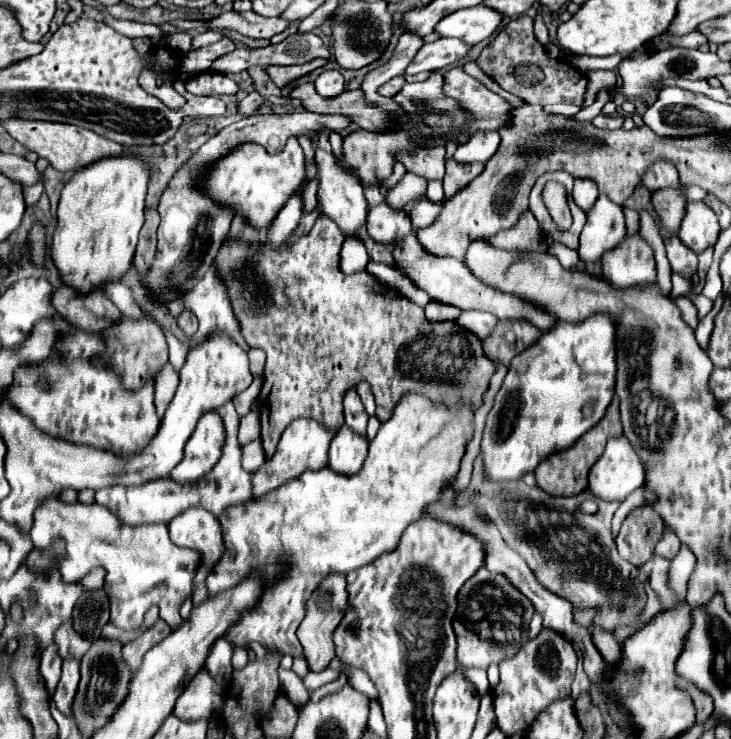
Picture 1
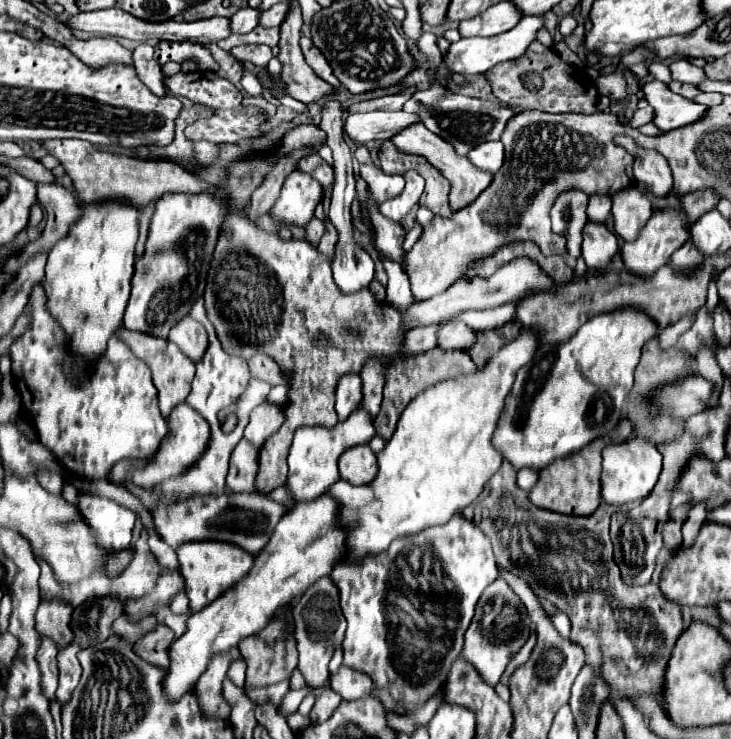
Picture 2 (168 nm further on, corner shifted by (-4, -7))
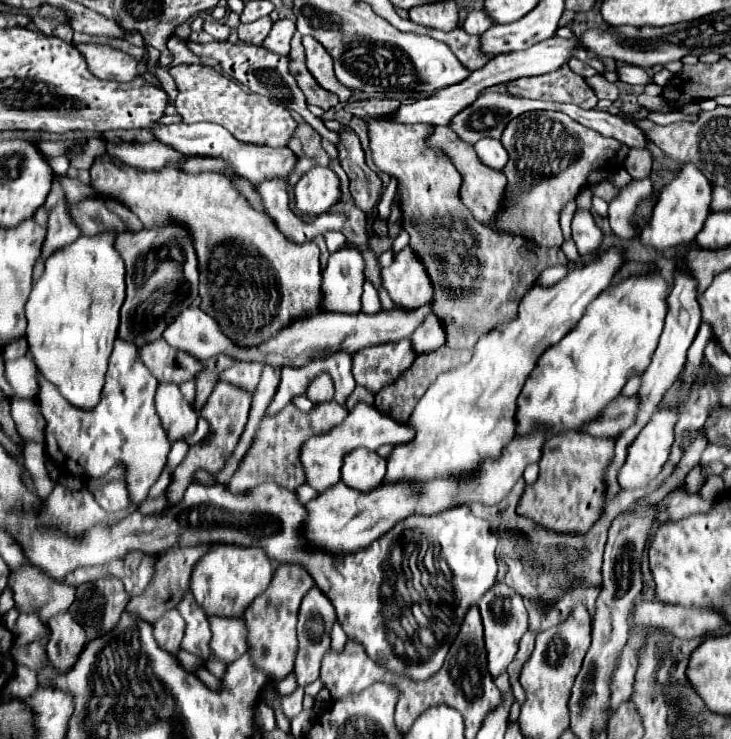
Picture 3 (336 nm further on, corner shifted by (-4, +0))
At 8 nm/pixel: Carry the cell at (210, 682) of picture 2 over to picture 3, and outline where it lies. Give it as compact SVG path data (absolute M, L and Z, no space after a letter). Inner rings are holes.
M210 617L210 623L210 647L220 661L232 663L246 653L246 625L242 617Z

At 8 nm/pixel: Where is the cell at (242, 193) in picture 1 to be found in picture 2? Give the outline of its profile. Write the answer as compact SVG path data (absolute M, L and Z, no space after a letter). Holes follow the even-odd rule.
M292 172L280 192L270 216L282 224L294 224L304 228L312 218L318 202L324 198L322 186L306 172Z

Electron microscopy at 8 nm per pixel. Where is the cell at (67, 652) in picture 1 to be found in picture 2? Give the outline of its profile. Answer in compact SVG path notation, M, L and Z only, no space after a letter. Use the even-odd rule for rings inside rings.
M60 598L42 600L36 610L36 630L42 636L52 638L58 644L58 648L64 648L64 644L68 644L74 638L68 626L70 614L72 614L72 606L66 604L64 600Z

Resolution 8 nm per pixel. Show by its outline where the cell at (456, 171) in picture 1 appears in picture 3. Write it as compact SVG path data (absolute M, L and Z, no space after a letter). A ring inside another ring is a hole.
M434 127L432 135L426 137L426 145L432 149L440 149L448 155L448 159L452 161L452 165L460 171L462 175L462 187L460 187L460 199L464 201L464 205L472 211L472 215L476 217L476 221L486 223L494 219L496 211L500 209L500 201L504 197L504 185L506 185L506 177L502 171L494 171L488 169L484 163L480 163L474 147L466 141L462 141L452 129L448 127Z

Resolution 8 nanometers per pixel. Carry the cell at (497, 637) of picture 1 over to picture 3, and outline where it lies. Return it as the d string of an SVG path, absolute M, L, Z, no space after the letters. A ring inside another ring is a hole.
M496 583L478 603L482 625L484 625L484 647L488 653L488 671L492 677L498 677L502 671L506 671L508 663L514 659L514 653L518 651L520 637L528 631L528 611L524 607L522 597L508 587L506 583Z

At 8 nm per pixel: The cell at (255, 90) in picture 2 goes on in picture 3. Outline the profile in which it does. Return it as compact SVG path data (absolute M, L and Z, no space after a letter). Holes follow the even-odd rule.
M206 21L204 23L204 31L208 31L216 41L222 41L222 43L226 43L228 41L228 37L230 37L230 27L228 25L224 25L224 23L220 23L220 21Z

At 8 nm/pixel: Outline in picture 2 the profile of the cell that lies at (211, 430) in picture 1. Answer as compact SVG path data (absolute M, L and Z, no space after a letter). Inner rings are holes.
M178 404L176 408L172 408L168 416L168 440L160 446L160 452L156 454L152 464L130 472L130 480L136 486L148 490L152 484L160 484L168 476L178 476L180 472L184 472L184 468L188 468L188 464L192 464L192 460L196 460L196 456L200 456L200 452L204 452L206 446L208 446L208 422L202 420L202 416L188 404Z

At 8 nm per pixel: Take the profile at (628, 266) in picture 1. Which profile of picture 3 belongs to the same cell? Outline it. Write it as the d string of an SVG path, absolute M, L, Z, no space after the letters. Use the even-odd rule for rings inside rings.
M684 165L682 171L670 181L658 195L658 201L652 209L650 221L644 225L640 233L640 243L644 247L654 247L656 251L664 251L668 247L688 243L702 229L706 215L710 213L710 181L700 173L694 165Z

